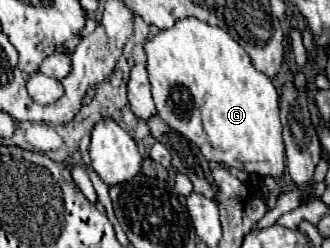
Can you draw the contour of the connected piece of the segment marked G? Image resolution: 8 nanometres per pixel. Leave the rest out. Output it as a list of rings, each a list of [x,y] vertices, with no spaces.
[[[187,16],[175,22],[173,28],[159,30],[147,38],[147,74],[157,106],[157,116],[173,130],[189,138],[209,162],[223,162],[227,166],[243,164],[241,170],[261,176],[281,176],[285,170],[285,150],[281,140],[279,120],[279,96],[273,82],[257,72],[249,54],[219,26],[211,26],[195,16]]]

